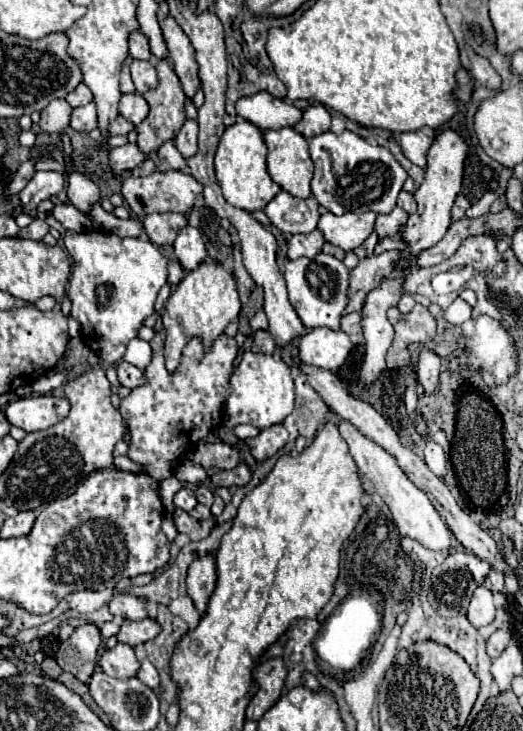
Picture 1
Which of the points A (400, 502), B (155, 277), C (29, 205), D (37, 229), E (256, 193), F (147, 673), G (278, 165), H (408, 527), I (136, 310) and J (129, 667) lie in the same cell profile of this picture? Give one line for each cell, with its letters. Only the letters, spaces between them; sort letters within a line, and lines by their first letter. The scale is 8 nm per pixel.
A H
B I
C
D
E
F
G
J

